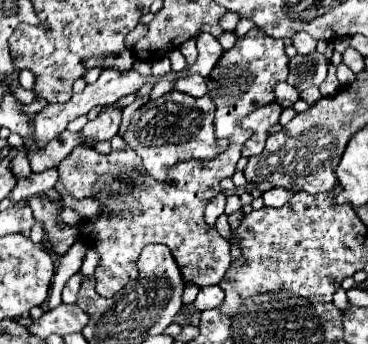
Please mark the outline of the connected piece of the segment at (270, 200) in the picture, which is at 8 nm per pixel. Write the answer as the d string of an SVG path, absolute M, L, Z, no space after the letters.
M270 189L270 191L262 193L262 199L264 199L266 207L282 207L290 199L290 195L292 193L286 189Z

